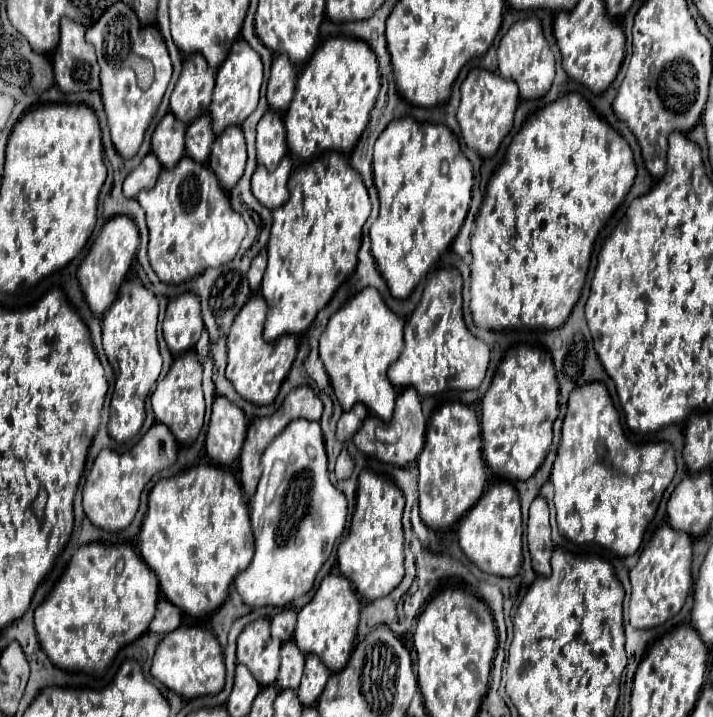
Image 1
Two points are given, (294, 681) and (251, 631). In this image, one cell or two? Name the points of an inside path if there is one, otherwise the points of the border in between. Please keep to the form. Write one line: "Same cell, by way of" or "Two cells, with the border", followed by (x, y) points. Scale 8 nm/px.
Two cells, with the border (276, 685), (277, 676), (279, 673), (281, 663), (280, 649), (282, 646), (282, 642)

